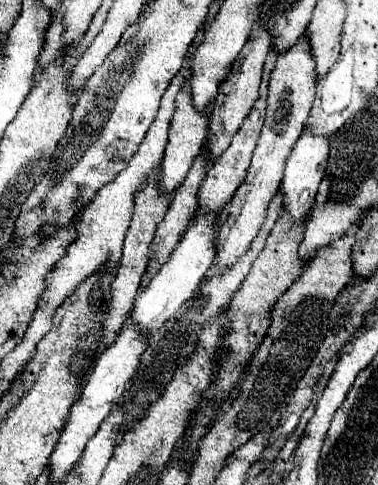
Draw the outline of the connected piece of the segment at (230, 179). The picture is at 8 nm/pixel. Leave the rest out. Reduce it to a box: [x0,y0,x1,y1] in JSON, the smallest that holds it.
[198,55,276,211]

